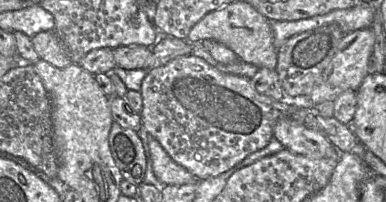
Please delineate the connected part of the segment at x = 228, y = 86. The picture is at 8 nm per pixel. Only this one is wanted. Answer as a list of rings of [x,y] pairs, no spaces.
[[[180,56],[167,64],[148,70],[142,81],[140,93],[143,99],[142,126],[155,138],[168,155],[179,165],[192,173],[197,180],[216,177],[245,159],[248,155],[263,149],[273,136],[275,124],[283,118],[295,120],[307,128],[323,134],[341,152],[357,155],[364,160],[367,148],[353,130],[335,117],[323,117],[305,100],[277,101],[256,91],[251,79],[223,73],[209,65],[202,58]]]

